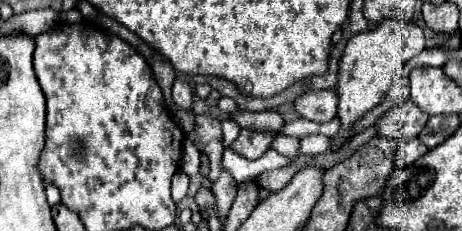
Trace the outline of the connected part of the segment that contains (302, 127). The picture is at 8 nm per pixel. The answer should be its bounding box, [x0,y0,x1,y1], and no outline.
[280,118,340,138]

